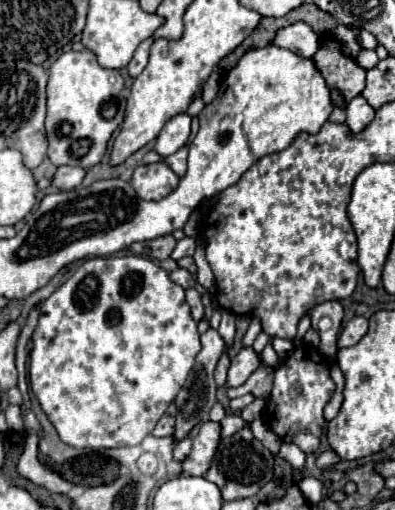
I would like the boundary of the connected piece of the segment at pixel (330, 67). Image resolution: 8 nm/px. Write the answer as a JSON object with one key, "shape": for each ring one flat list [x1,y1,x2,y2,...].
{"shape":[[330,36,322,38,322,46,312,58,318,70,322,72,328,88,338,88,346,102,356,98,364,86,366,86,366,72,354,62,354,58,348,58,340,52,340,46,330,40]]}

